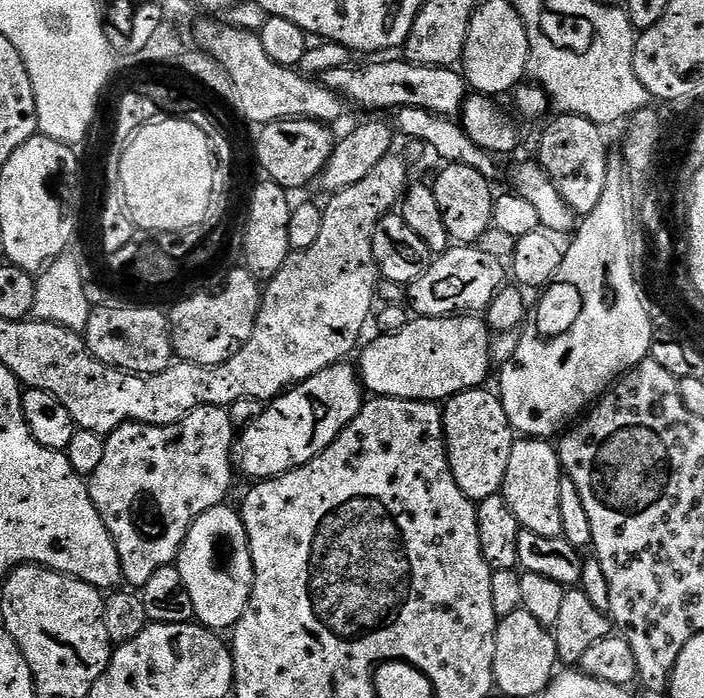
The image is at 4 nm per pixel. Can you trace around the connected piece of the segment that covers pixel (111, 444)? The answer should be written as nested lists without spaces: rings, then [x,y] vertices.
[[[207,404],[201,408],[195,408],[193,412],[189,412],[187,416],[180,419],[177,424],[134,424],[129,422],[108,433],[104,441],[102,462],[98,462],[98,470],[94,470],[92,475],[87,477],[86,483],[90,498],[102,518],[106,530],[112,535],[112,541],[118,550],[120,575],[125,585],[139,590],[146,582],[150,582],[150,574],[154,574],[154,570],[169,567],[179,557],[180,547],[184,545],[184,539],[190,525],[206,510],[225,503],[229,499],[227,496],[228,491],[232,488],[232,472],[234,473],[234,465],[232,463],[234,432],[232,436],[232,420],[228,417],[228,414],[230,414],[228,408],[219,408],[218,406]]]

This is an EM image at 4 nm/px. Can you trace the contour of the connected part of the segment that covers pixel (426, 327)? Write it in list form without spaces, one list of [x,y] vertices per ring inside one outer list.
[[[476,314],[412,318],[406,326],[402,326],[402,330],[380,334],[377,337],[377,340],[370,341],[365,348],[363,345],[358,352],[358,375],[361,385],[369,393],[372,391],[373,397],[397,396],[403,400],[444,402],[449,396],[457,396],[468,388],[481,387],[488,376],[488,367],[493,367],[494,364],[490,347],[490,329]]]

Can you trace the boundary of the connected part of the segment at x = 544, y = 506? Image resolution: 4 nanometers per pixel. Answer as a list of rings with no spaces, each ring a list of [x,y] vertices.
[[[520,438],[515,441],[510,450],[510,458],[506,462],[506,474],[504,475],[504,487],[502,495],[504,501],[510,506],[514,518],[519,522],[521,529],[533,531],[542,538],[563,537],[561,519],[561,495],[559,482],[562,477],[560,467],[560,453],[552,448],[544,438]]]

